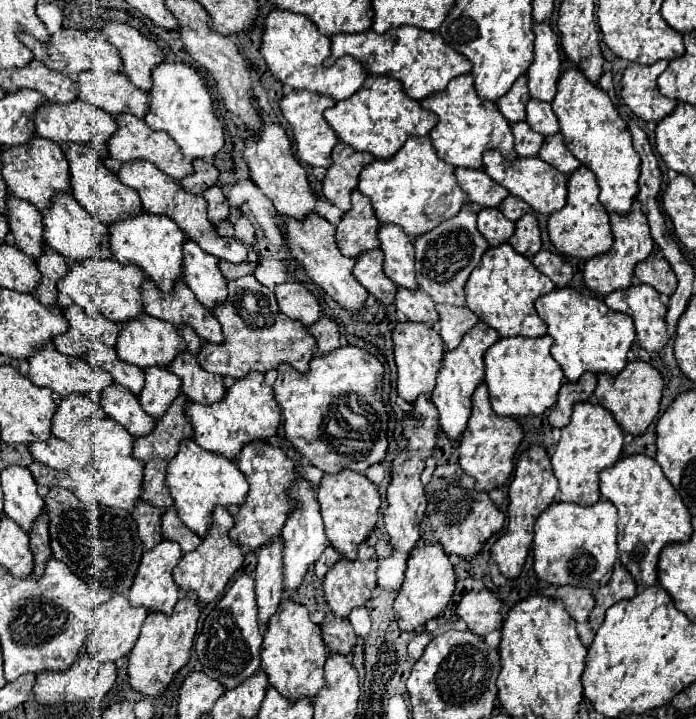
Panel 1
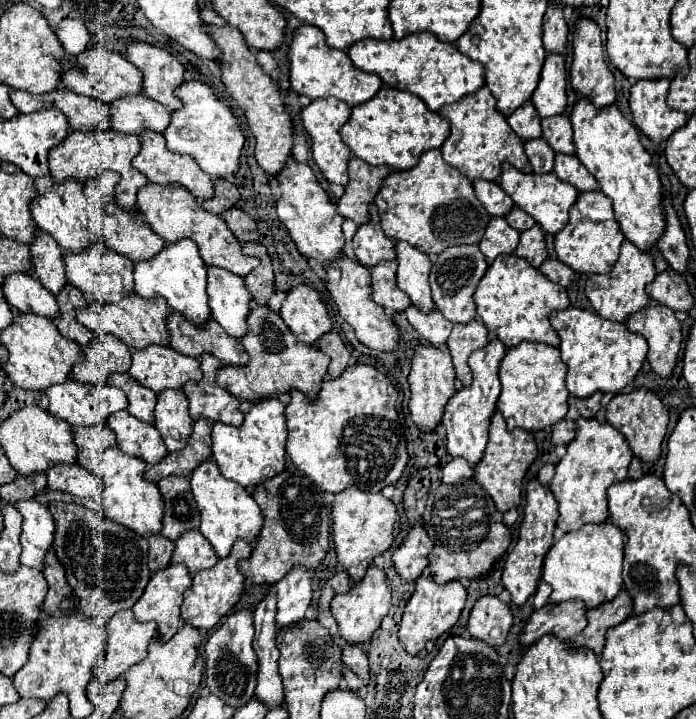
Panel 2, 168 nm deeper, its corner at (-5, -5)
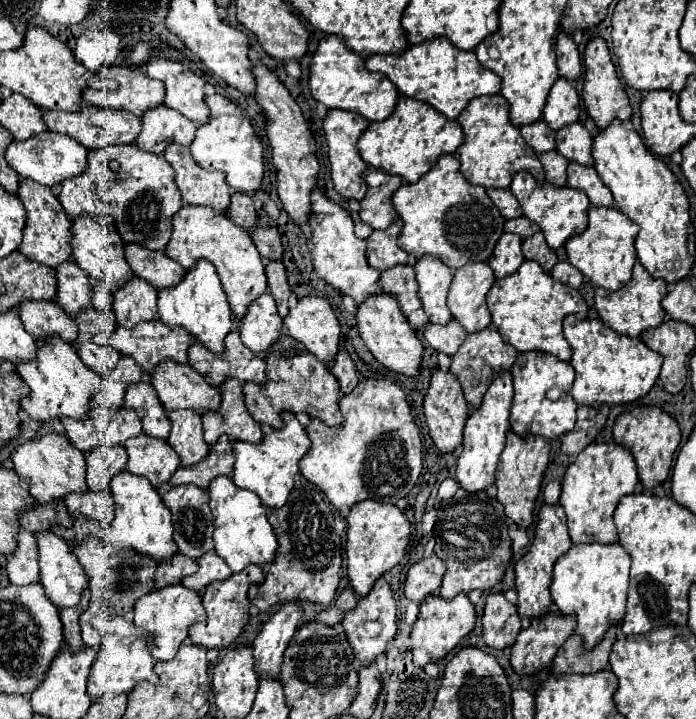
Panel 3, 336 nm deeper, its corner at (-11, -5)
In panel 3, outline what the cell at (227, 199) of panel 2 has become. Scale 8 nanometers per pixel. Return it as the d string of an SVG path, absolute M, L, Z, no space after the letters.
M236 192L232 196L232 204L230 204L230 208L228 208L226 214L228 214L228 218L236 226L240 226L244 230L250 230L250 228L258 226L258 214L256 214L254 202L252 202L252 198L248 194Z

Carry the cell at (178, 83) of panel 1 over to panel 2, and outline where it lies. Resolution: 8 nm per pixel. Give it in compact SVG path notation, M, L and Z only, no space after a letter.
M198 80L182 82L174 90L174 96L182 100L182 108L172 112L170 126L162 132L168 150L190 154L198 162L198 166L212 178L224 178L228 174L234 174L238 170L238 160L244 146L244 134L230 108L216 98L216 94L210 90L208 84L202 84Z

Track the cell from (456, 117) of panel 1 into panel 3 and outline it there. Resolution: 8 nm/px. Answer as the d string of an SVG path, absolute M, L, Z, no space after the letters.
M502 94L494 96L480 96L474 98L464 114L460 114L462 130L464 130L464 144L456 150L456 160L462 164L462 174L468 182L484 186L484 188L508 188L512 176L520 170L528 170L538 184L544 182L544 168L538 160L538 154L524 142L518 128L510 124L508 116L508 102Z

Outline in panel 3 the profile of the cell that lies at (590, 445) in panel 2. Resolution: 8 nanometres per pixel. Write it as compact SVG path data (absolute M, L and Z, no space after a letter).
M596 444L586 446L584 452L576 456L576 462L568 466L562 480L560 506L568 518L568 530L574 544L612 544L618 540L614 526L614 510L622 496L632 494L638 484L636 462L628 450L618 444Z

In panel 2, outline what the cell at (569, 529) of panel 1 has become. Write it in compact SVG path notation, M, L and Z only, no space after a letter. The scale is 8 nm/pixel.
M610 520L602 524L584 524L578 530L566 532L544 558L542 578L552 586L550 602L582 600L586 608L608 602L622 588L622 548L624 534Z

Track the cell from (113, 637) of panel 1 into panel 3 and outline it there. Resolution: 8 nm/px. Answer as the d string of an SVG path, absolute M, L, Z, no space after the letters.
M114 618L100 636L102 636L102 646L96 654L96 662L92 664L92 670L88 676L88 694L92 702L98 702L100 698L128 694L138 682L144 682L144 680L150 684L158 684L152 656L148 654L148 646L144 646L146 634L140 628L136 628L132 622L124 618Z

